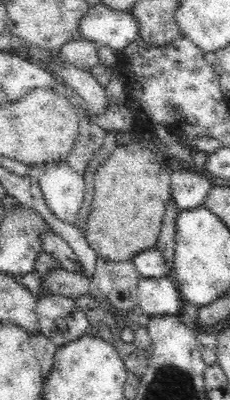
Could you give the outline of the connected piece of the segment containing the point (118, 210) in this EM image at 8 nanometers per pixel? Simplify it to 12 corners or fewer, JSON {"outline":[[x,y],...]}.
{"outline":[[129,140],[94,173],[85,234],[98,258],[156,246],[171,197]]}

